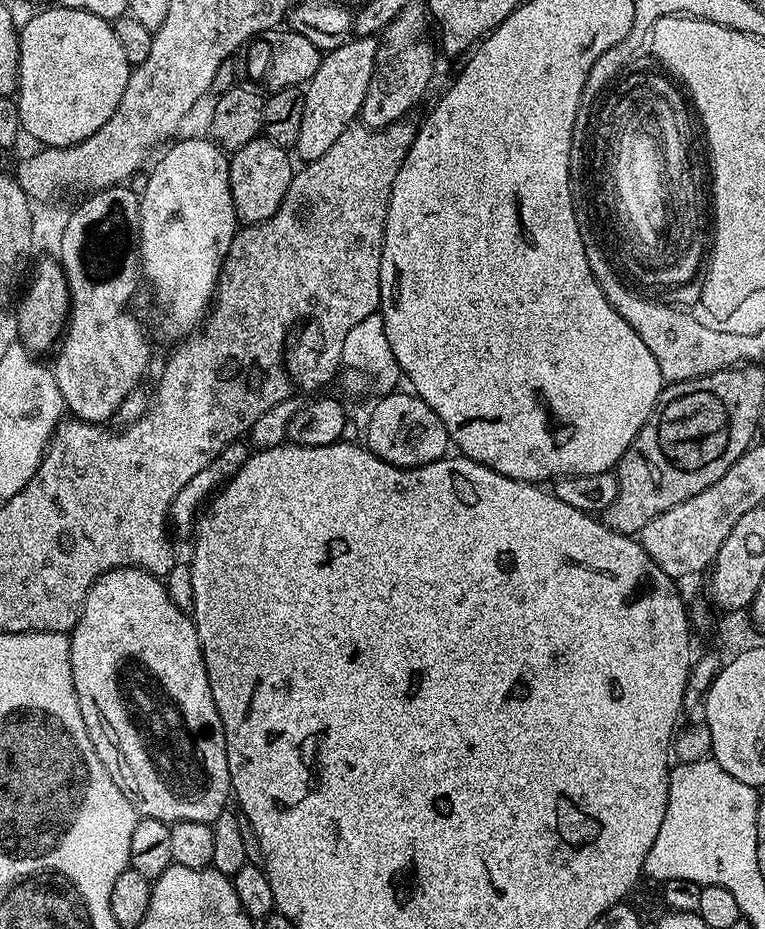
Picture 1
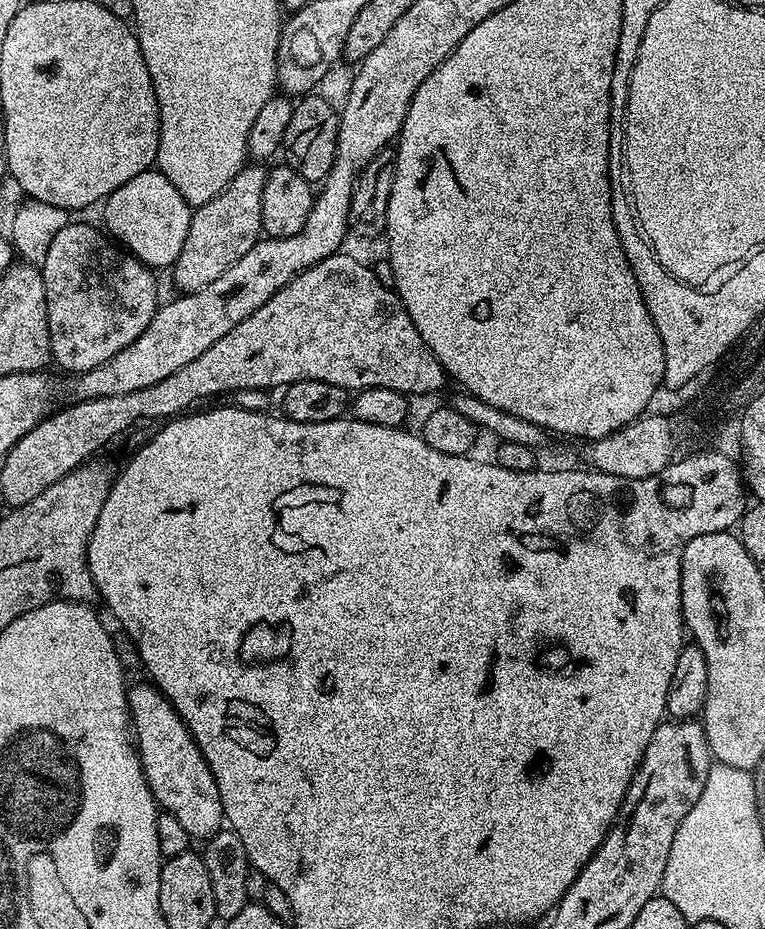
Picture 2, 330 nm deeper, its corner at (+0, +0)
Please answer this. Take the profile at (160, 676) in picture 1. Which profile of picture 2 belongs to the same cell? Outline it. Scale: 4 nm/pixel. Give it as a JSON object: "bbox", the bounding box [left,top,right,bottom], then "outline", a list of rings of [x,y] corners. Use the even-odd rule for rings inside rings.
{"bbox":[128,683,225,841],"outline":[[[143,683],[128,688],[128,715],[136,752],[152,797],[163,811],[174,814],[174,818],[182,822],[186,834],[197,841],[207,841],[208,837],[221,831],[225,823],[222,798],[214,774],[210,774],[210,766],[198,742],[194,742],[186,722],[182,722],[172,703],[155,684]]]}

